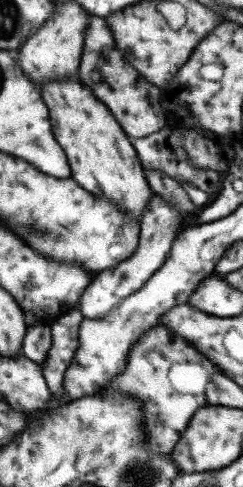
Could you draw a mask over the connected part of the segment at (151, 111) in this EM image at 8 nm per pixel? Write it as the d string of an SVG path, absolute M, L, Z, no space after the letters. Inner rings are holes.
M93 16L89 32L85 34L84 56L78 78L88 84L88 87L92 88L96 95L112 109L113 115L120 121L128 136L145 138L153 132L163 130L167 125L167 112L160 106L161 90L157 90L156 84L146 79L131 64L113 52L117 52L113 30L109 28L105 18Z

